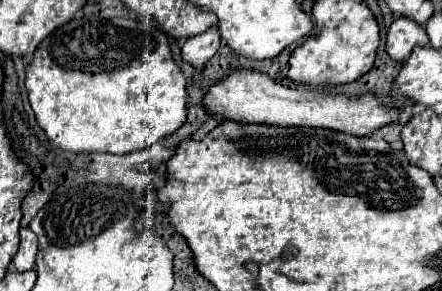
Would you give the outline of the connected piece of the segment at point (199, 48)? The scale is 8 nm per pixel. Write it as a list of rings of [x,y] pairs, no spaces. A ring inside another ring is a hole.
[[[214,25],[206,33],[188,37],[188,41],[182,47],[182,57],[194,67],[204,67],[216,53],[218,45],[220,45],[220,33],[218,27]]]

